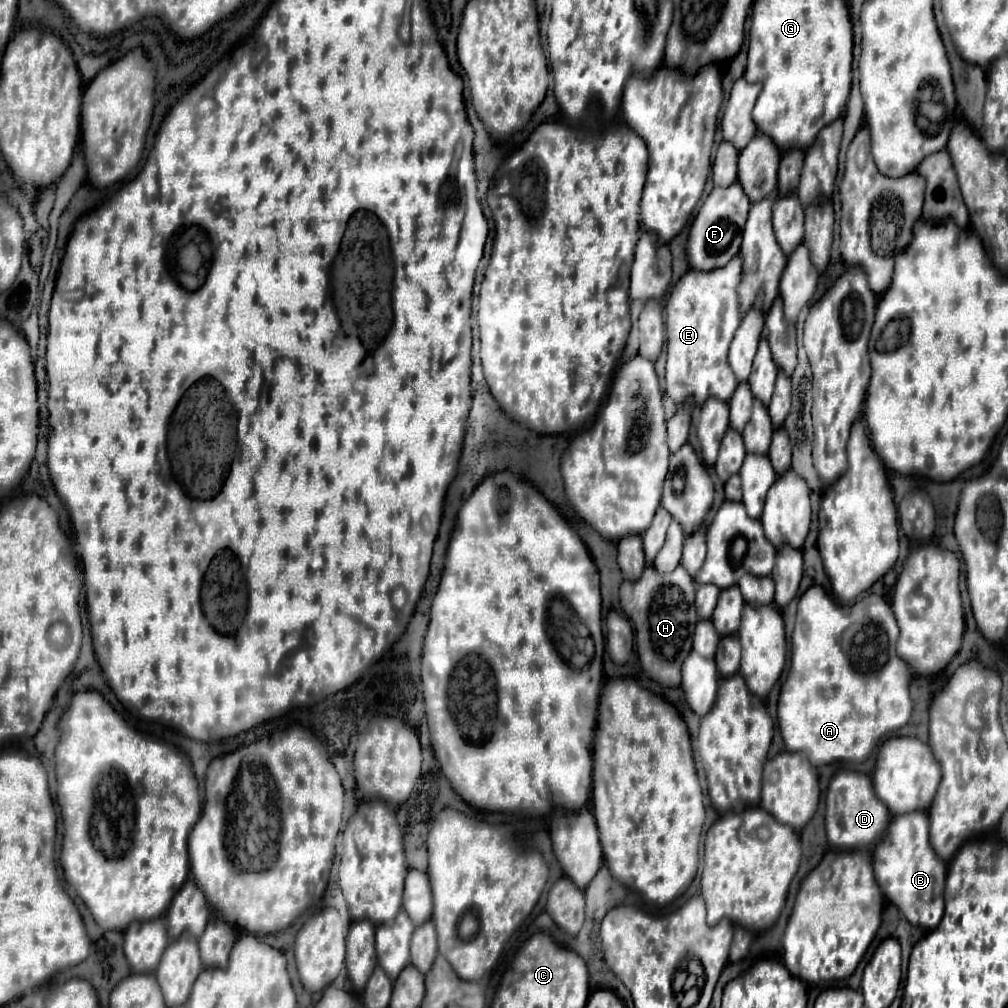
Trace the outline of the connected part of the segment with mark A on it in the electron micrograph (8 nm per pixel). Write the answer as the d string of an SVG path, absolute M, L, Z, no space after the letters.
M812 586L800 598L792 634L792 664L778 698L780 732L790 752L804 752L812 766L824 766L838 760L864 762L884 734L898 730L908 722L912 712L908 692L912 672L896 656L896 638L898 626L894 614L880 596L860 600L858 614L850 614L850 608L836 606L820 586Z

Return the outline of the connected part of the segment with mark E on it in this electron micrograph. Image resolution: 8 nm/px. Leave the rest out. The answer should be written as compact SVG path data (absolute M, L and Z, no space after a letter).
M734 256L724 268L714 272L686 272L672 288L668 300L668 362L666 362L666 394L676 406L684 406L692 398L694 406L702 406L708 398L728 402L738 382L728 364L728 348L734 338L742 314L738 308L736 288L742 274L742 258Z

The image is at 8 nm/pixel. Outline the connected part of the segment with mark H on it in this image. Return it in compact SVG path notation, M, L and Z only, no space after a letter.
M646 566L638 584L624 580L620 586L620 608L632 622L640 666L648 678L660 686L680 686L680 668L692 652L692 634L698 622L694 612L694 590L696 586L682 566L666 576L658 574L652 566Z

